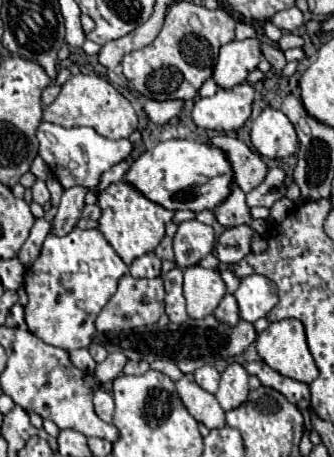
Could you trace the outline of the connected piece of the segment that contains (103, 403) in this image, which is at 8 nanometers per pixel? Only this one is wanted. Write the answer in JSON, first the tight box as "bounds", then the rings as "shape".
{"bounds":[93,389,115,423],"shape":[[[97,389],[95,395],[93,395],[93,405],[95,405],[95,413],[97,413],[105,423],[111,423],[111,419],[113,419],[113,409],[115,409],[113,397],[111,397],[107,391]]]}

